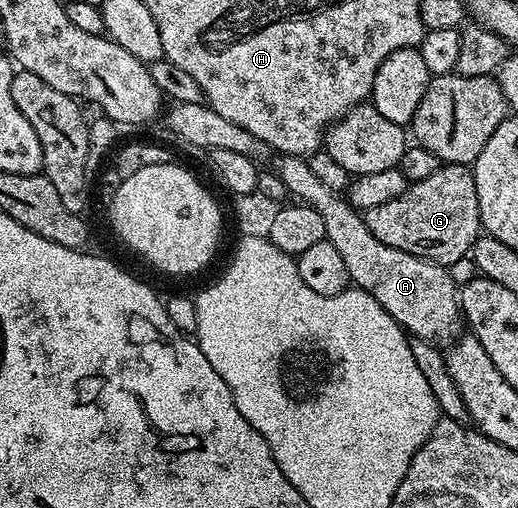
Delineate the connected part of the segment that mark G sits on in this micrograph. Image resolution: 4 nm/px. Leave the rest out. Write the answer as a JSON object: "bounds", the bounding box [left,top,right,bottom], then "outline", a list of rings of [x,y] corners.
{"bounds":[365,164,483,267],"outline":[[[439,164],[428,179],[410,183],[402,195],[365,210],[366,226],[380,243],[449,267],[473,250],[483,232],[474,174],[464,165]]]}

